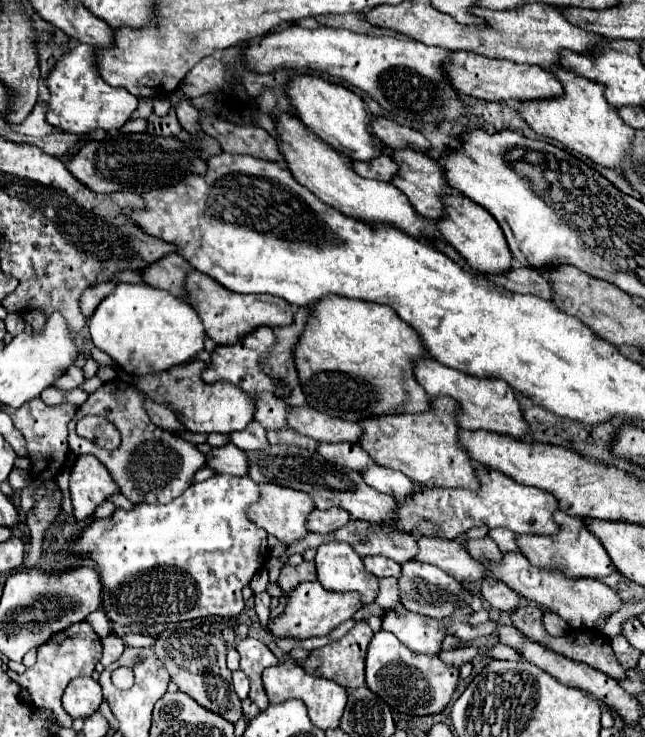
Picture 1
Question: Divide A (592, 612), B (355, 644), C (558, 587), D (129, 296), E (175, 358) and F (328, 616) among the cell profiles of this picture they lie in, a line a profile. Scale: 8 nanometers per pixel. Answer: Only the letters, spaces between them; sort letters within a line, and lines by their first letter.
A C
B
D E
F

